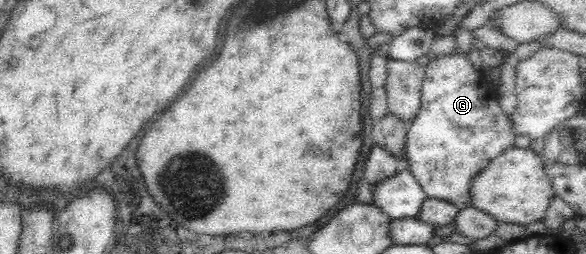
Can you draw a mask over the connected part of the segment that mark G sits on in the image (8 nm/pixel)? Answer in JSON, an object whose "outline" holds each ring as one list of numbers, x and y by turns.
{"outline":[[460,30,455,35,454,44,454,51,448,55,429,55,420,85,420,109,412,122,407,124,405,157,407,170,416,178,428,199,447,200,461,210,471,206,471,180,492,159,514,146,516,134,510,115,498,105,497,85,489,81,485,72,476,70,470,61,467,53,473,46,472,32]]}

